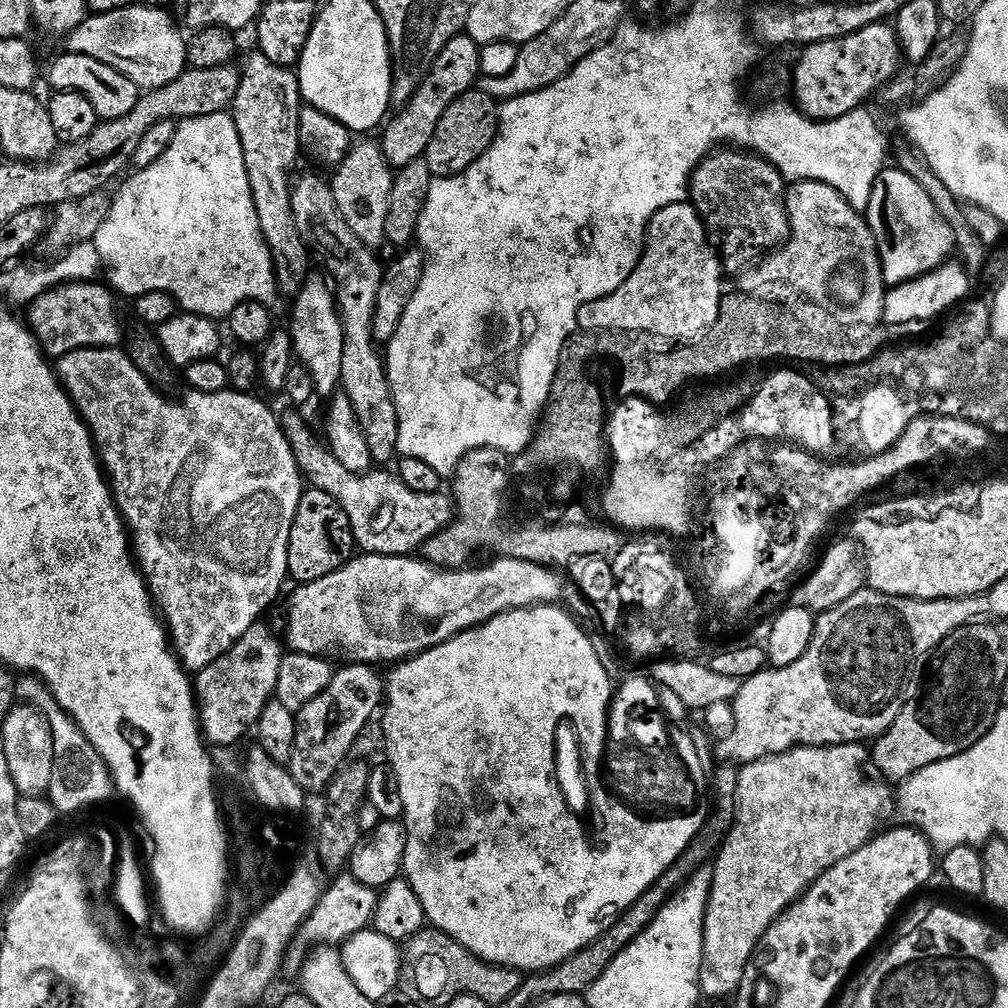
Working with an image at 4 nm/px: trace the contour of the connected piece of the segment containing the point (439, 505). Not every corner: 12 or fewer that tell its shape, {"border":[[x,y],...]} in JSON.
{"border":[[299,411],[284,436],[303,479],[346,510],[357,549],[411,556],[452,522],[451,495],[354,474]]}

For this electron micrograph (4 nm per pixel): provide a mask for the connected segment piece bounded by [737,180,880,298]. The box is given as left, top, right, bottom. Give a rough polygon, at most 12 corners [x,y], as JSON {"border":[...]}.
{"border":[[813,180],[788,188],[788,243],[737,277],[755,295],[776,280],[816,290],[880,261],[867,217]]}

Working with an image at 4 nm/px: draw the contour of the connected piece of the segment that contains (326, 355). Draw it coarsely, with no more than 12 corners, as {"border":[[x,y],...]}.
{"border":[[308,278],[292,304],[292,350],[330,398],[344,324],[333,289]]}

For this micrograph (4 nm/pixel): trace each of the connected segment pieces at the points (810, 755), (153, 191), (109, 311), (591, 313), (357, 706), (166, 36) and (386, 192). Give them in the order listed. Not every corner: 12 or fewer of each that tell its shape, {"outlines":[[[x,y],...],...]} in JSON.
{"outlines":[[[863,743],[739,769],[700,991],[735,997],[772,924],[877,835]],[[228,112],[179,121],[94,241],[121,297],[277,299]],[[62,284],[27,305],[49,357],[116,348],[117,297]],[[691,202],[648,225],[586,331],[695,340],[720,316],[721,257]],[[373,665],[337,667],[295,713],[286,767],[323,793],[381,711]],[[167,11],[89,15],[67,51],[114,66],[141,90],[189,67]],[[375,142],[355,143],[331,179],[346,226],[385,247],[395,175]]]}

